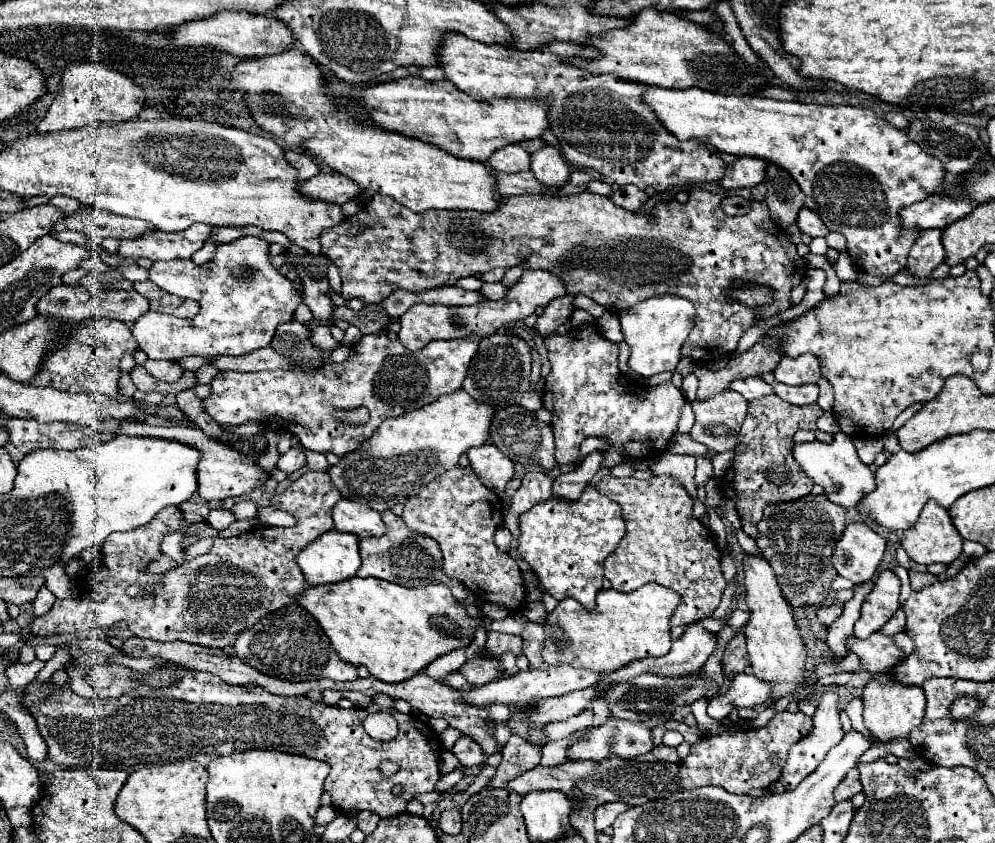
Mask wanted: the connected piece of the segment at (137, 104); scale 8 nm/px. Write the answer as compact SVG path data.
M71 64L63 72L61 92L49 106L45 118L37 124L37 132L57 132L57 130L71 130L83 128L89 124L101 122L123 122L135 118L145 104L145 92L137 86L131 78L123 76L121 72L109 70L101 64Z

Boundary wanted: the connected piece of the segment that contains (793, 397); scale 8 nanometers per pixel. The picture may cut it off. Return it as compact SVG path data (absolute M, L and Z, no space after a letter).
M763 374L763 380L767 384L773 386L775 394L779 398L783 398L785 402L793 402L797 406L805 406L805 404L813 404L817 402L817 396L819 396L819 388L817 384L803 384L803 386L787 386L787 384L781 384L781 382L775 382L775 378L771 374Z

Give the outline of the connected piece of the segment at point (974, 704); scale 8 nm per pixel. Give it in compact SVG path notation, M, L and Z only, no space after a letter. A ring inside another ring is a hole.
M961 696L951 704L951 718L959 720L971 720L971 716L975 716L979 712L979 698L971 698L971 696Z

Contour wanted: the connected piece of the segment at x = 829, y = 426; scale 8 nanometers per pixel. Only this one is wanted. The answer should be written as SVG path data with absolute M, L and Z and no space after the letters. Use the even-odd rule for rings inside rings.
M825 412L817 421L817 427L827 433L835 435L840 431L839 423L835 415L831 412Z

